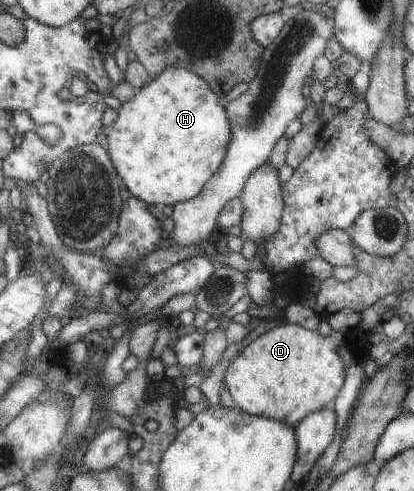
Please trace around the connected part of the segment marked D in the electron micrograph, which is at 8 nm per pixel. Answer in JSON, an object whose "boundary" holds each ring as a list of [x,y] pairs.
{"boundary":[[[283,322],[244,347],[230,363],[224,381],[229,385],[237,407],[244,413],[276,419],[295,427],[310,413],[333,403],[344,385],[347,372],[336,350],[343,343],[343,332],[333,331],[325,337],[317,330]]]}

